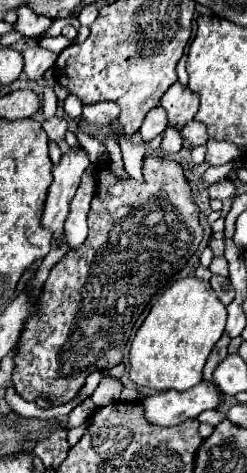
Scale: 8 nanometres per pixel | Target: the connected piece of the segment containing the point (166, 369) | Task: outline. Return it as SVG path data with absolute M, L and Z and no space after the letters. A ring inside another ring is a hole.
M197 277L179 279L153 305L131 343L131 379L139 387L149 387L153 391L167 391L167 385L177 385L173 387L175 391L195 387L201 383L201 371L211 349L225 331L225 321L227 309L209 281Z

